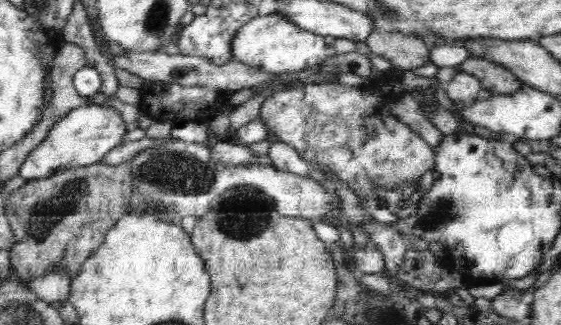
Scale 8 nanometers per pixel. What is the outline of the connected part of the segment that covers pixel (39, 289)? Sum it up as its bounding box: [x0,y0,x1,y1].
[28,267,71,303]

